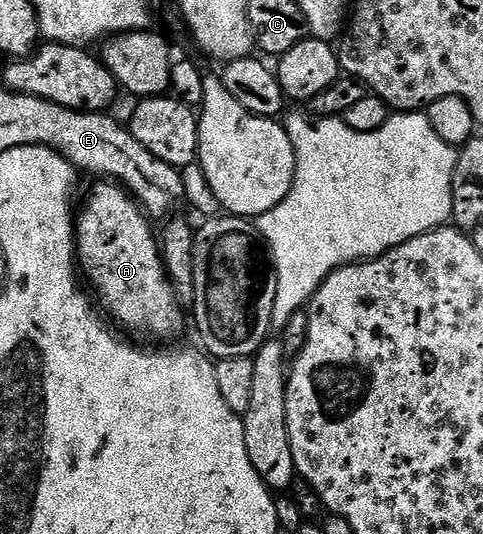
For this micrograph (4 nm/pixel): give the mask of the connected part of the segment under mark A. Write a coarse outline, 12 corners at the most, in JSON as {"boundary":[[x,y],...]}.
{"boundary":[[94,181],[75,254],[134,339],[185,326],[136,198]]}

